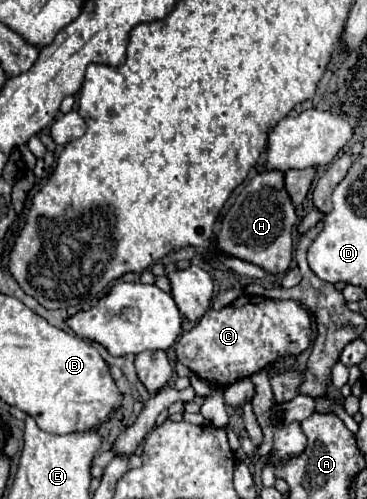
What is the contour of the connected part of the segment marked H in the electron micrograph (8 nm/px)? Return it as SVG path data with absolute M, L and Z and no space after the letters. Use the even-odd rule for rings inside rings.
M261 171L243 189L237 191L233 205L229 207L223 227L215 237L217 247L239 259L251 261L263 267L267 273L281 275L289 269L293 257L293 227L297 223L295 205L291 203L281 171Z

